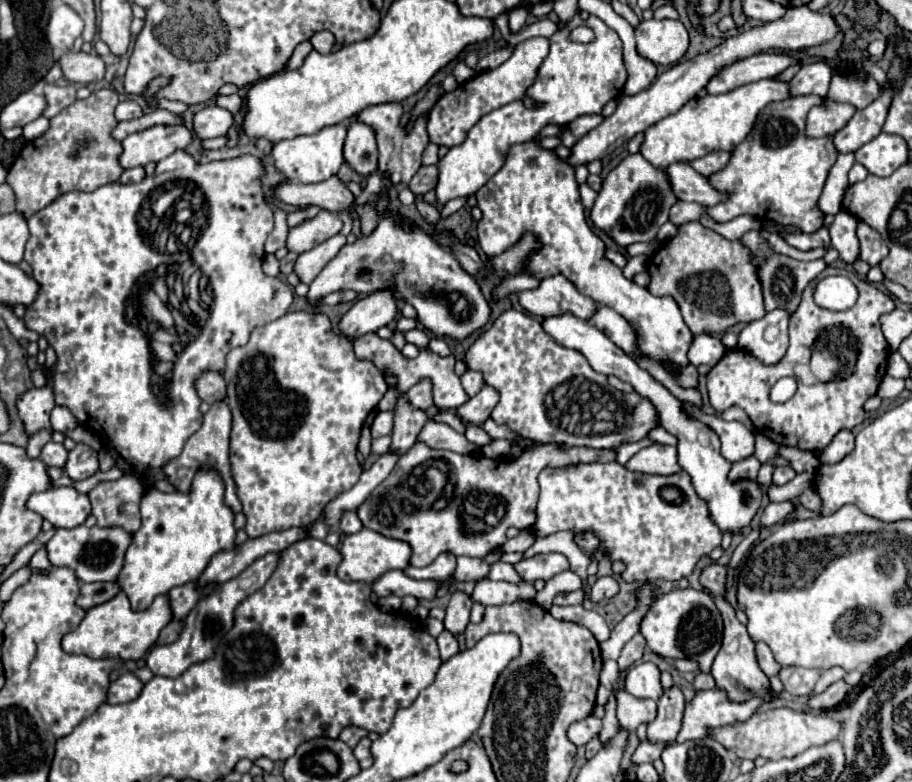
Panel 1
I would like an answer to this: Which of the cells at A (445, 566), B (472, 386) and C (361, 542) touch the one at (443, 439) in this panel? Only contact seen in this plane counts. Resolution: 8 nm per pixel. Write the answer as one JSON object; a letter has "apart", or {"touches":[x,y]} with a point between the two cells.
{"A":"apart","B":"apart","C":"apart"}

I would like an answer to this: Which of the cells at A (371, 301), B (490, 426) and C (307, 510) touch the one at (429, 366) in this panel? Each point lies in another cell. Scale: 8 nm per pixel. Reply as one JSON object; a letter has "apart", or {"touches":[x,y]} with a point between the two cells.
{"A":{"touches":[364,335]},"B":"apart","C":{"touches":[366,360]}}

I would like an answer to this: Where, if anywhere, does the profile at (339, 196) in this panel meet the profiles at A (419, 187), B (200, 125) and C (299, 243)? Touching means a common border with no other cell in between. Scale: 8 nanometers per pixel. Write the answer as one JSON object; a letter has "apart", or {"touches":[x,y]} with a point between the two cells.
{"A":"apart","B":"apart","C":{"touches":[327,210]}}

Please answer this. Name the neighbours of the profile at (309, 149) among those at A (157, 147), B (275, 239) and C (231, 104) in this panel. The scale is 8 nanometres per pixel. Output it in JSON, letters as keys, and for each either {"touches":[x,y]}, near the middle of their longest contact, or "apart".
{"A":"apart","B":"apart","C":"apart"}

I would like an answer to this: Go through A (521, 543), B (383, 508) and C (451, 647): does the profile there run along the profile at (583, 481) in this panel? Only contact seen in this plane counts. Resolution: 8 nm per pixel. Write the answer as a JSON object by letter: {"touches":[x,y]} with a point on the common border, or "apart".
{"A":{"touches":[531,534]},"B":{"touches":[558,467]},"C":"apart"}

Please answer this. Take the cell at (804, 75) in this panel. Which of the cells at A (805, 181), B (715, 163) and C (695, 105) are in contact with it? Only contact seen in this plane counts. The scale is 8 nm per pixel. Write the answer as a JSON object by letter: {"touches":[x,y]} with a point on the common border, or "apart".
{"A":{"touches":[805,95]},"B":"apart","C":{"touches":[787,90]}}

